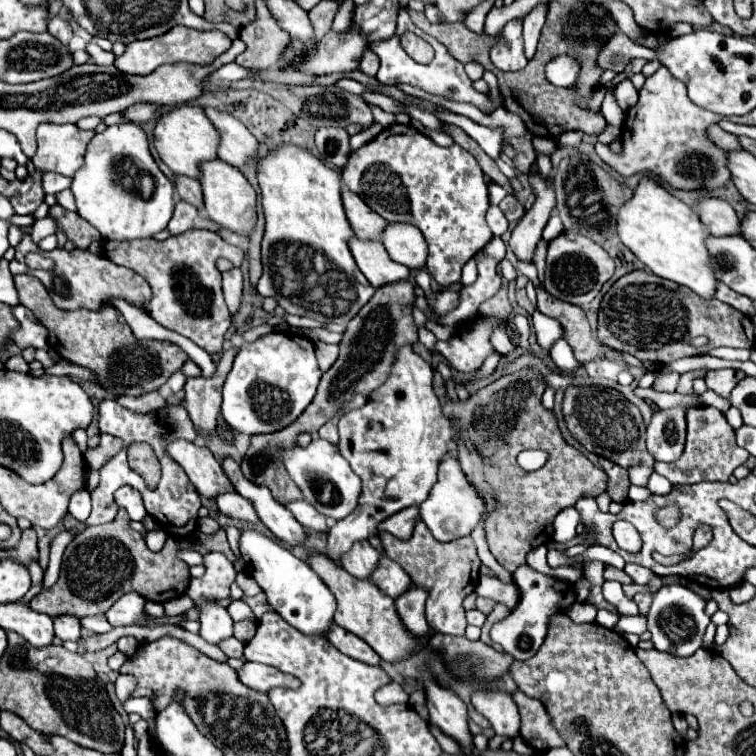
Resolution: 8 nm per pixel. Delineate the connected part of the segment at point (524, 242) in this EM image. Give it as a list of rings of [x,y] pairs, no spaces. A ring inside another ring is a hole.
[[[531,171],[529,183],[533,187],[537,201],[525,213],[525,217],[515,225],[509,239],[511,251],[517,255],[519,261],[525,261],[525,263],[533,263],[535,247],[541,241],[541,233],[549,221],[551,209],[555,207],[555,191],[553,191],[553,185],[547,183],[547,179],[541,179],[537,171]]]

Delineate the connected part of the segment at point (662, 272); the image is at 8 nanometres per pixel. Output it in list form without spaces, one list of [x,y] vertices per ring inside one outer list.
[[[643,177],[637,185],[633,199],[627,201],[619,211],[619,237],[637,255],[641,263],[647,265],[655,275],[689,287],[703,299],[715,297],[715,287],[719,283],[715,267],[711,267],[711,255],[707,251],[705,239],[709,231],[699,223],[699,215],[673,197],[653,179]]]

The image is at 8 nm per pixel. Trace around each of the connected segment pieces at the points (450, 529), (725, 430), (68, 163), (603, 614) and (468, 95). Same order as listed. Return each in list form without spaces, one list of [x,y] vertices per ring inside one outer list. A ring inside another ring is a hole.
[[[447,457],[439,463],[439,479],[433,485],[429,497],[419,505],[421,519],[433,533],[437,541],[455,541],[461,537],[471,535],[471,531],[479,525],[483,513],[491,513],[495,509],[495,501],[489,501],[483,497],[467,479],[467,475],[461,469],[459,459]]]
[[[699,407],[687,411],[687,443],[683,455],[675,463],[655,462],[655,473],[667,477],[673,485],[699,481],[727,481],[733,471],[747,461],[749,453],[735,443],[735,431],[725,415],[715,407]]]
[[[43,123],[37,129],[37,153],[31,159],[35,169],[55,171],[73,177],[83,165],[83,153],[95,131],[83,131],[77,125]]]
[[[599,609],[599,613],[597,613],[597,623],[603,627],[609,627],[609,629],[617,623],[617,619],[619,619],[619,615],[613,611],[607,611],[607,609]]]
[[[405,9],[399,11],[397,33],[395,33],[391,39],[381,41],[381,43],[375,43],[375,45],[371,47],[371,49],[377,53],[377,57],[381,59],[381,67],[379,67],[377,79],[379,79],[383,85],[393,85],[393,87],[395,87],[397,83],[407,83],[407,85],[419,87],[419,89],[423,89],[423,91],[427,91],[427,93],[441,95],[441,97],[445,97],[445,99],[449,99],[449,101],[471,103],[471,105],[475,105],[477,109],[481,109],[481,111],[485,111],[485,113],[497,109],[495,103],[491,103],[491,97],[489,97],[489,95],[483,95],[483,93],[479,93],[479,91],[473,89],[473,83],[471,83],[471,79],[467,77],[467,73],[465,73],[465,69],[463,69],[463,63],[451,59],[447,47],[443,47],[443,43],[439,43],[437,39],[431,39],[431,45],[433,45],[433,49],[435,49],[435,59],[433,59],[429,65],[421,65],[421,63],[413,61],[413,59],[405,53],[405,49],[401,47],[401,35],[403,35],[405,31],[415,31],[415,35],[419,35],[419,37],[431,37],[431,35],[427,35],[425,31],[419,31],[419,27],[413,25],[413,21],[411,21],[411,17],[409,17],[409,13],[407,13]]]

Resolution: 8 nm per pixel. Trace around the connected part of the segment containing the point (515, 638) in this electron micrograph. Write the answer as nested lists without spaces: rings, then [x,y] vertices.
[[[529,565],[517,567],[513,573],[513,579],[515,579],[515,585],[519,587],[519,605],[503,621],[493,625],[491,639],[495,643],[499,643],[515,659],[525,661],[525,659],[531,659],[537,653],[537,649],[541,647],[541,643],[547,635],[551,617],[569,609],[577,601],[577,593],[571,583],[555,579],[541,571],[535,571]]]

